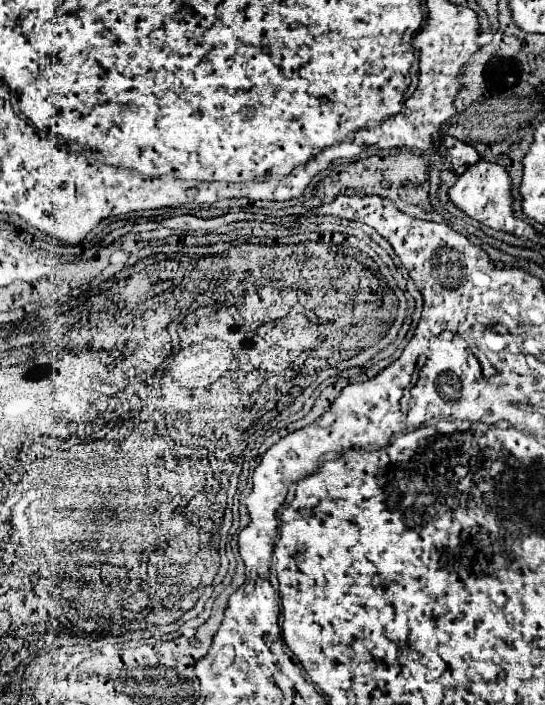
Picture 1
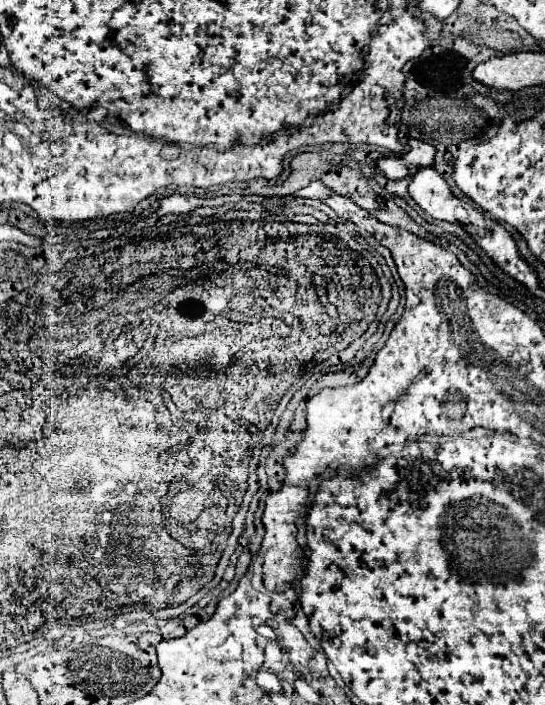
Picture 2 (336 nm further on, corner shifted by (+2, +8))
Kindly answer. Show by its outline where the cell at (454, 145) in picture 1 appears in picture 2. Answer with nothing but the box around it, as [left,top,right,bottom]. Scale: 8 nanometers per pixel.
[376,138,436,180]

